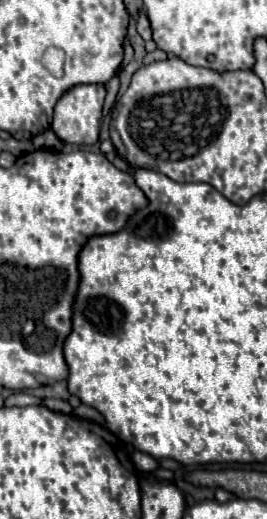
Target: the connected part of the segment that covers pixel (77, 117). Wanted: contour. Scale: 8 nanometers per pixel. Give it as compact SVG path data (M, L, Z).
M77 84L63 92L55 104L53 132L67 144L95 144L99 140L103 84Z

